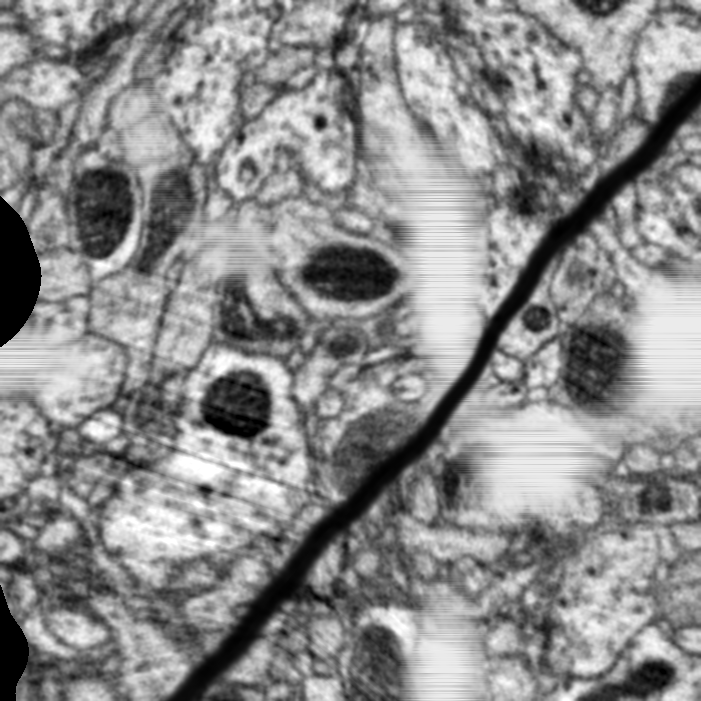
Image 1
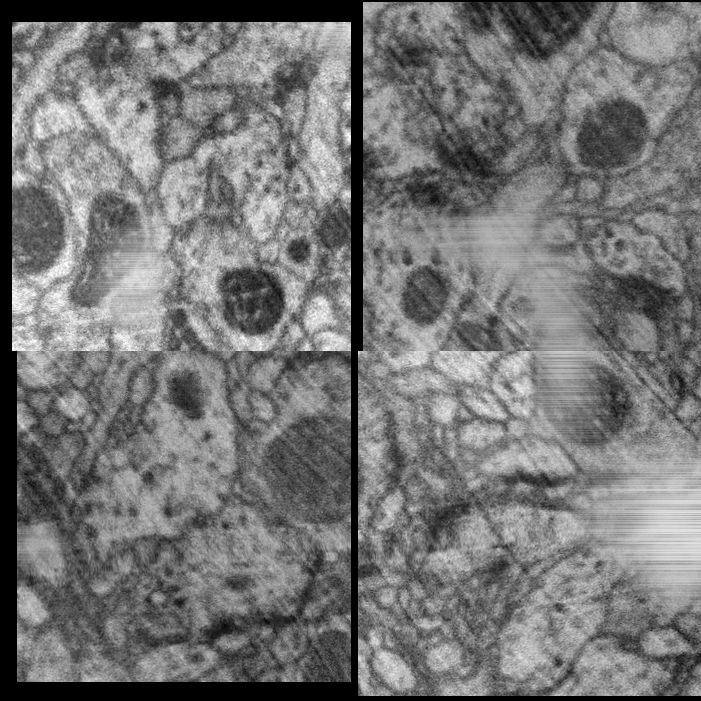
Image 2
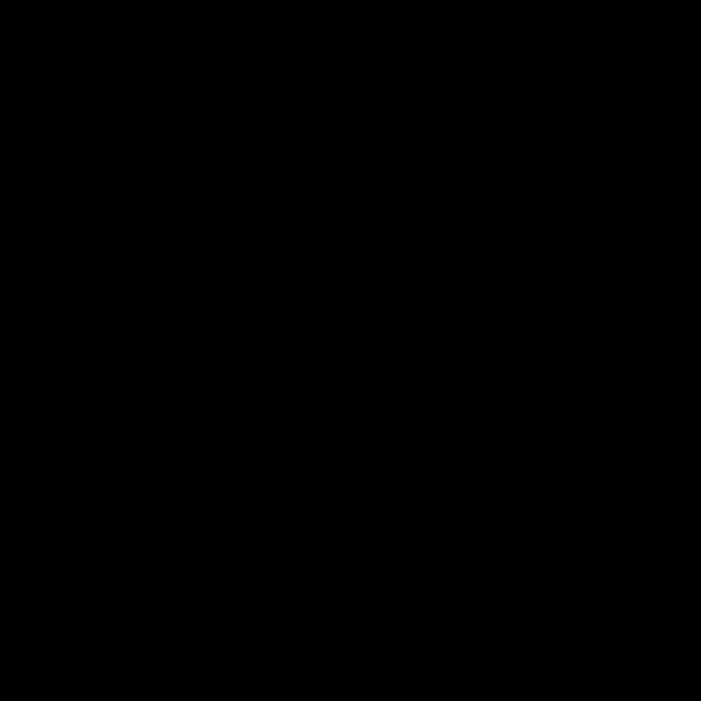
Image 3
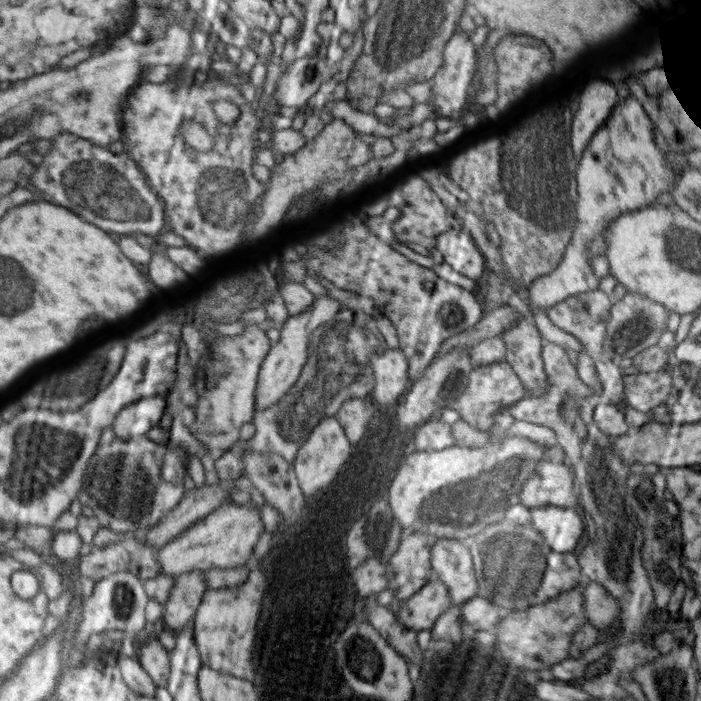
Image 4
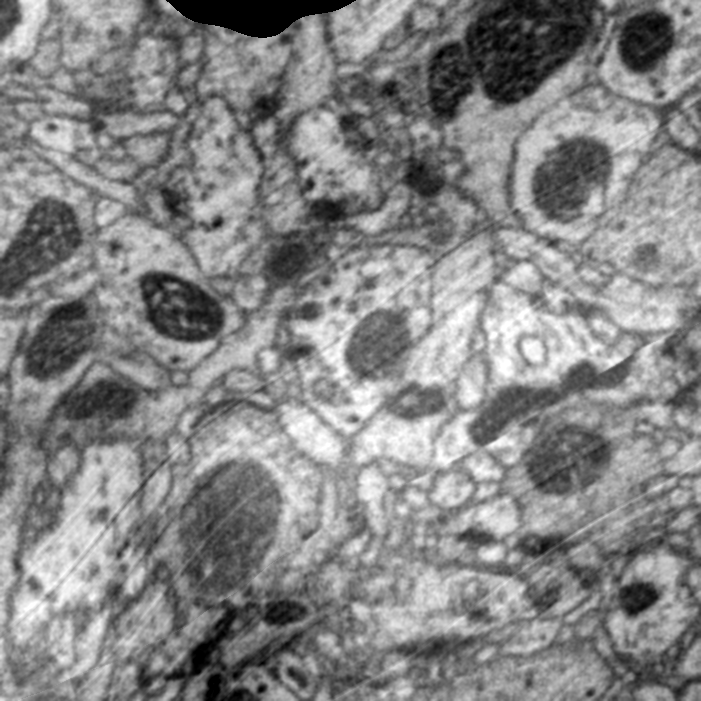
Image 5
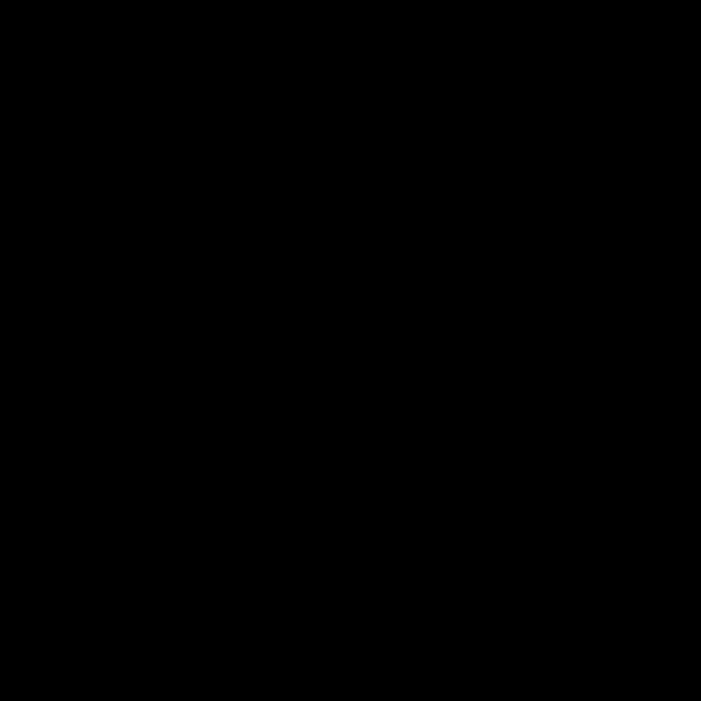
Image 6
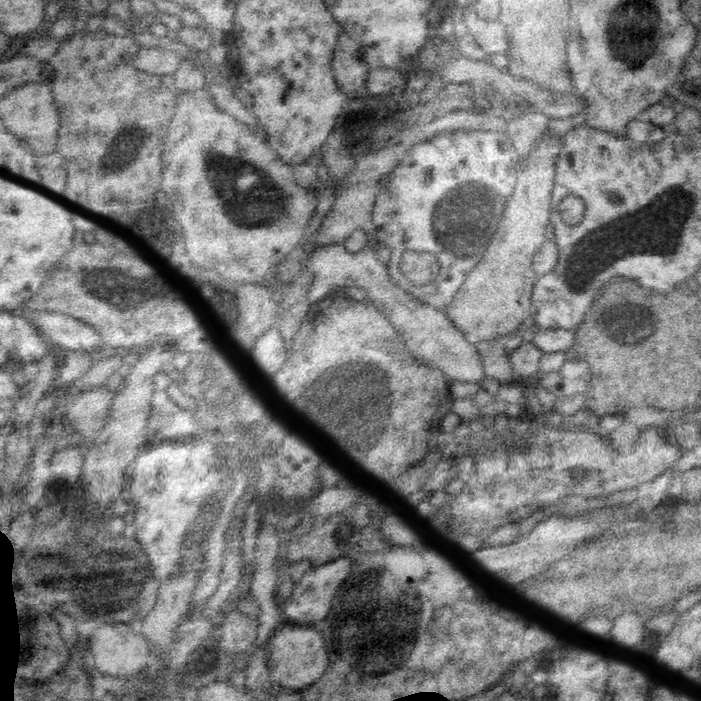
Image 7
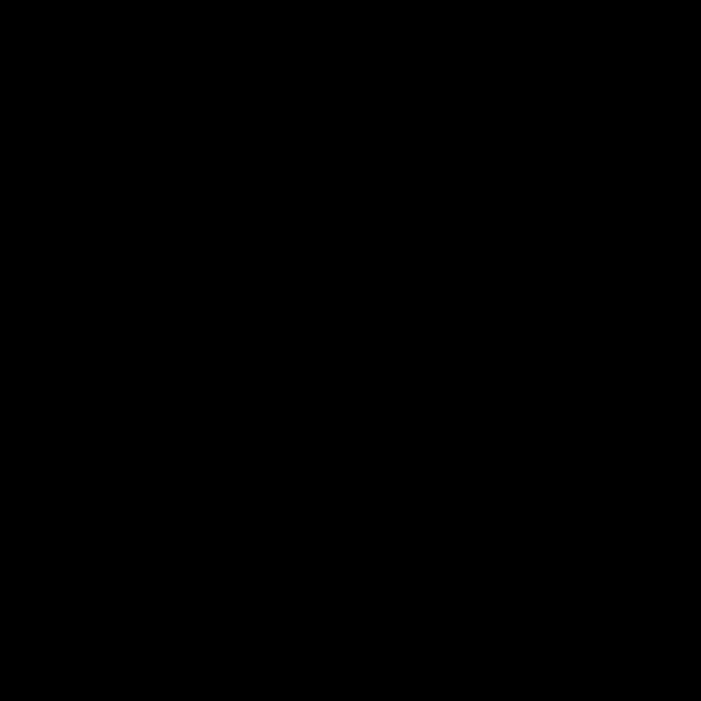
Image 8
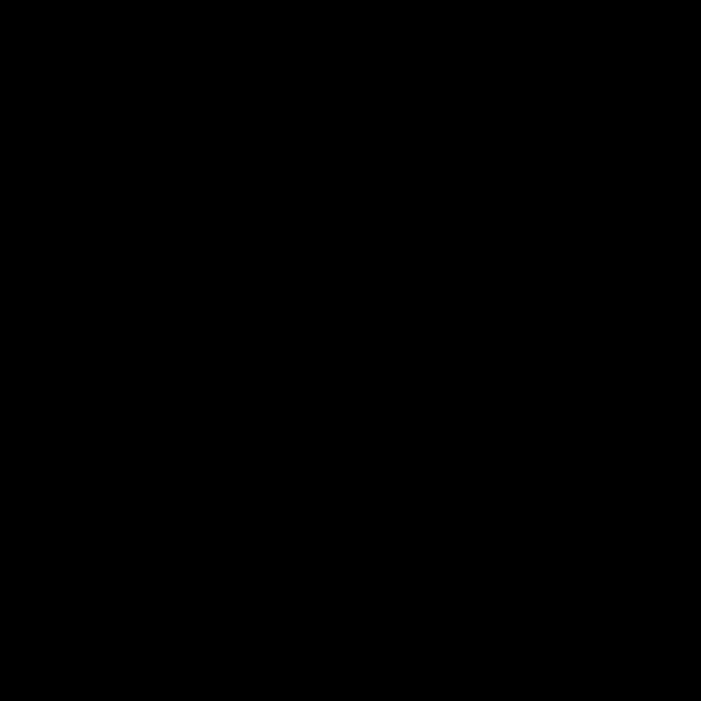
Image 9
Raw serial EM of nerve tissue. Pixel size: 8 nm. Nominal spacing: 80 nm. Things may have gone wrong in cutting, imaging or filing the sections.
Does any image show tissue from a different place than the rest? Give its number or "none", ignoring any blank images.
4

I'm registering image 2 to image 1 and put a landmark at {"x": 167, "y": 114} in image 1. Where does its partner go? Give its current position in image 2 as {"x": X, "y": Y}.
{"x": 98, "y": 129}

